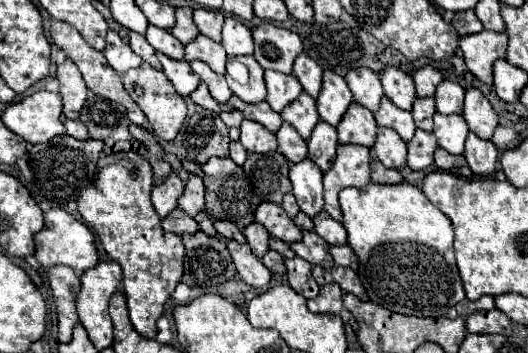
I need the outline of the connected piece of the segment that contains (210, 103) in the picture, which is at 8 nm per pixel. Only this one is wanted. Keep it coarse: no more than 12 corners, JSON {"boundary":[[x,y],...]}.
{"boundary":[[206,84],[190,94],[194,104],[216,114],[230,112],[228,104],[220,104],[210,96]]}

